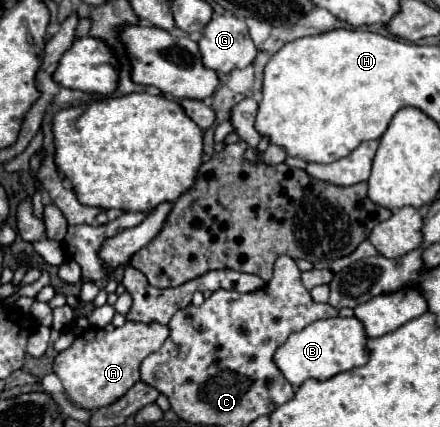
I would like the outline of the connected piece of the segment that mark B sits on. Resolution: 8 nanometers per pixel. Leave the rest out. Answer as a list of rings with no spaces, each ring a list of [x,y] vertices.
[[[352,316],[352,318],[326,318],[326,320],[316,320],[310,326],[306,326],[300,332],[294,332],[274,354],[276,366],[282,370],[286,380],[298,388],[304,384],[308,378],[316,380],[326,380],[334,374],[364,366],[370,358],[368,352],[368,336],[364,332],[364,324]]]

